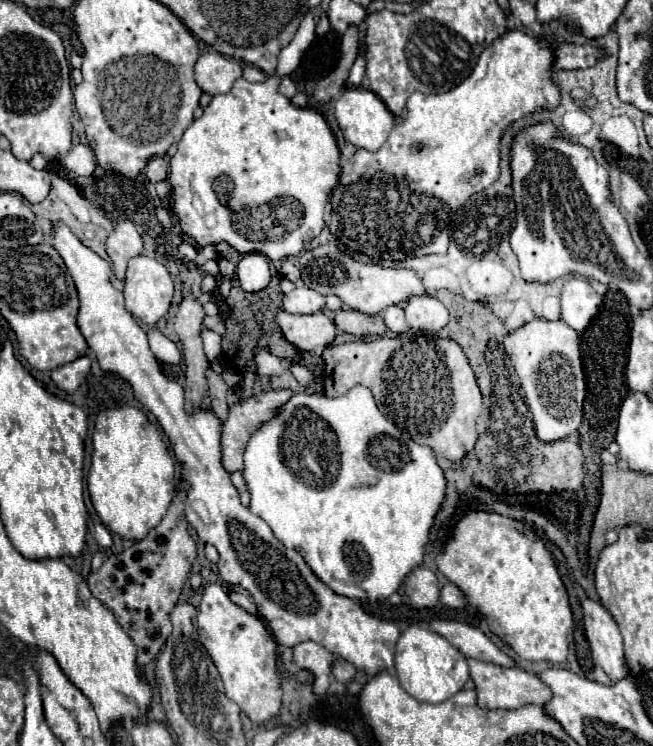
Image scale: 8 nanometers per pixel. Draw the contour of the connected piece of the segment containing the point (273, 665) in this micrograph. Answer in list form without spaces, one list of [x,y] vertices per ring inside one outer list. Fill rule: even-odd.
[[[209,584],[203,590],[203,600],[199,604],[197,618],[199,638],[205,650],[209,652],[213,664],[217,666],[225,694],[229,700],[239,704],[241,712],[251,722],[265,722],[279,714],[281,710],[281,672],[277,668],[277,644],[263,620],[255,614],[249,614],[241,606],[233,604],[221,584]]]

